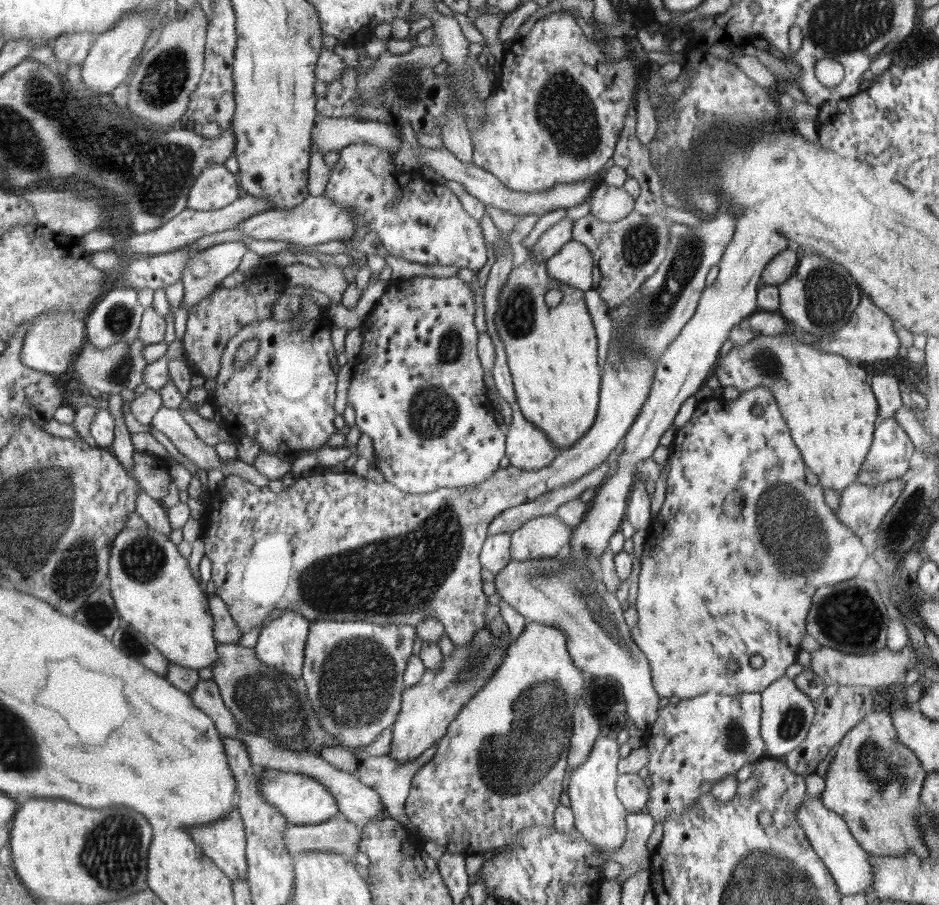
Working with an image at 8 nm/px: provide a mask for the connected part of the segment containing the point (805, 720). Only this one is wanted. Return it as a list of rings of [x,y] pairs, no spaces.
[[[786,675],[775,680],[763,691],[763,725],[762,736],[767,742],[771,758],[787,755],[797,748],[807,736],[815,718],[815,705],[808,699],[795,682]]]

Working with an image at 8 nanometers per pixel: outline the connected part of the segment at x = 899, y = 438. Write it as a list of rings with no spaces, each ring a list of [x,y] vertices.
[[[894,417],[877,423],[866,460],[856,476],[856,483],[884,483],[900,479],[908,472],[915,448],[904,430],[905,427]]]

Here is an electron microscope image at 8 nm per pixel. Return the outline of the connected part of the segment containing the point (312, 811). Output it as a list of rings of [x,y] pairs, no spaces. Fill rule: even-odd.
[[[274,769],[260,772],[258,787],[268,803],[274,805],[290,825],[316,825],[339,814],[335,795],[316,779],[298,773],[284,773]]]

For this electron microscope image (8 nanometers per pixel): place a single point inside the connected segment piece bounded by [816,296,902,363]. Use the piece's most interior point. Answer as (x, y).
(870, 335)

